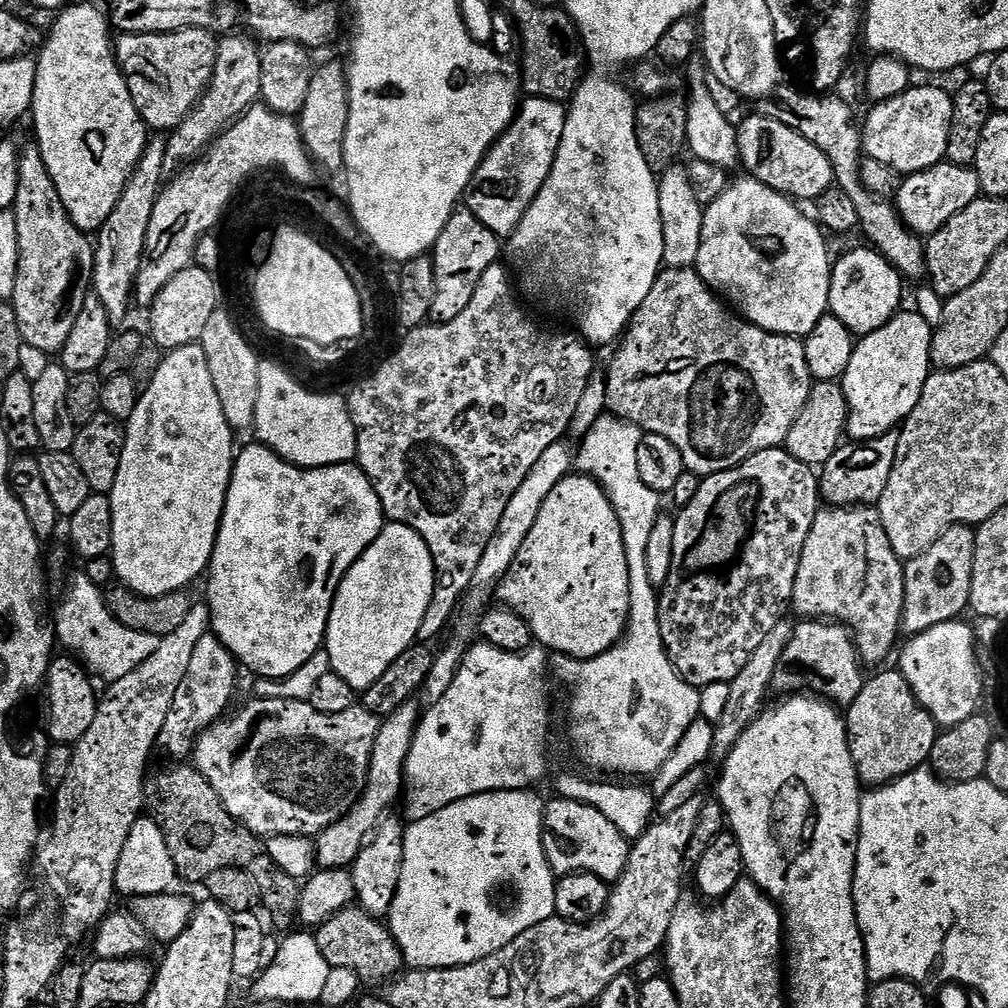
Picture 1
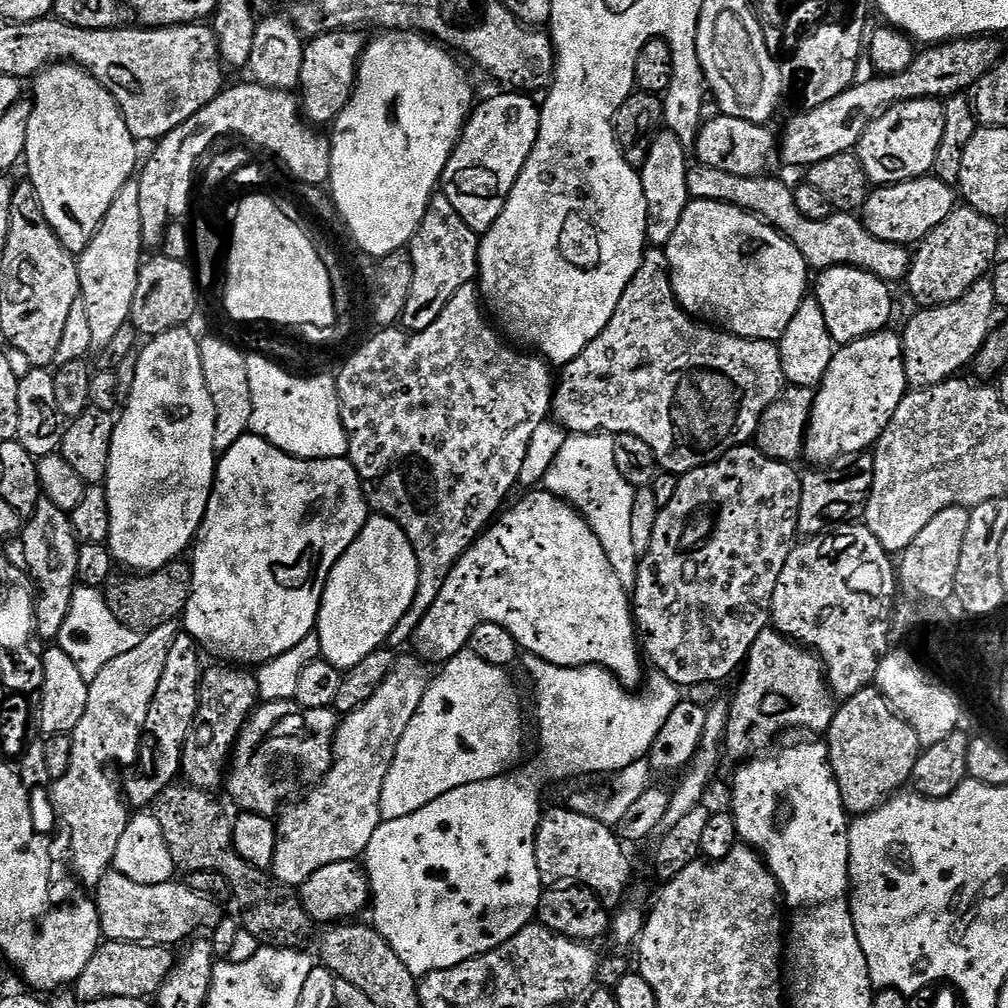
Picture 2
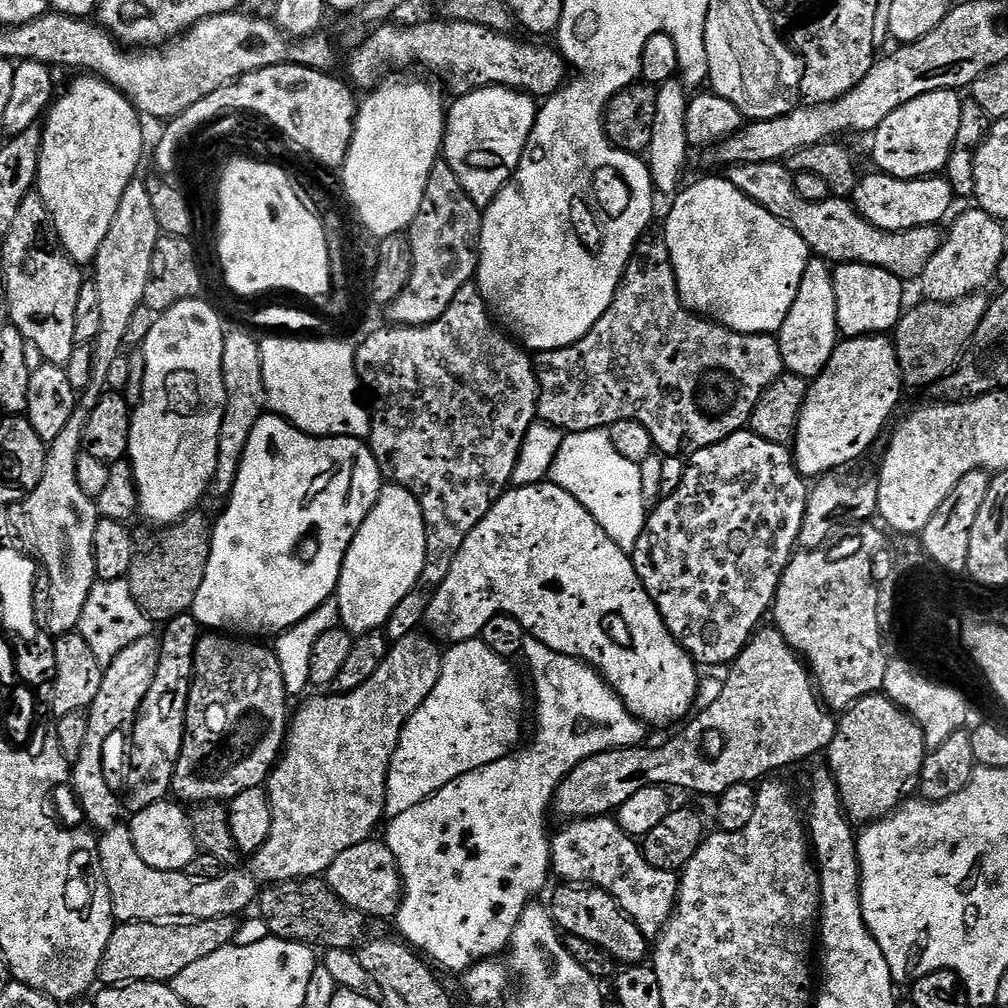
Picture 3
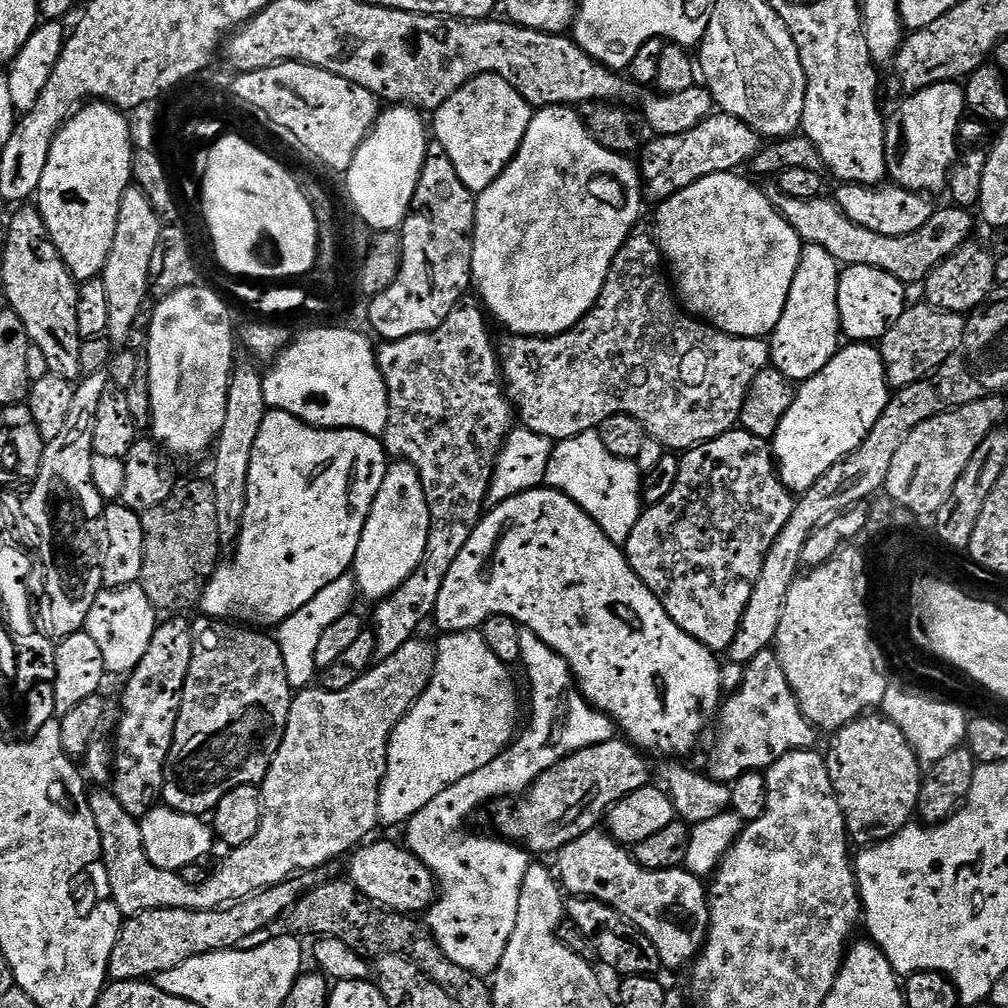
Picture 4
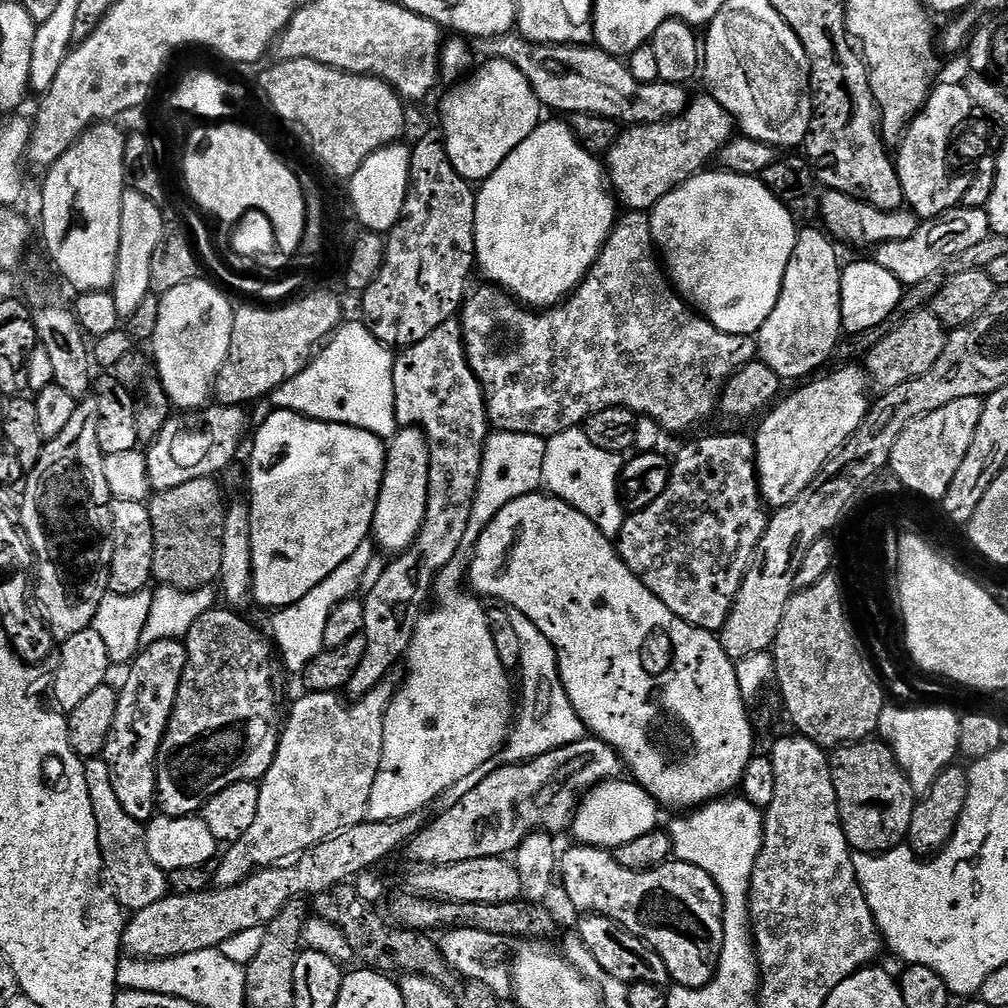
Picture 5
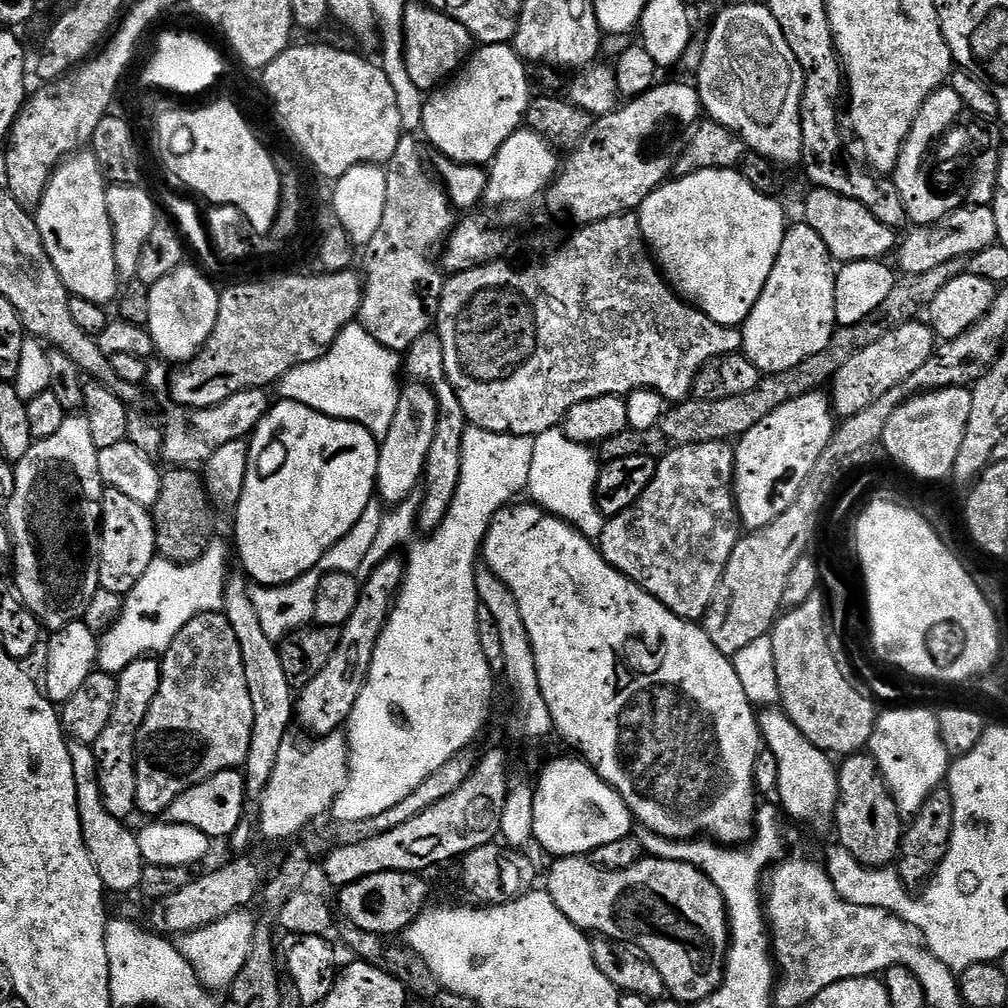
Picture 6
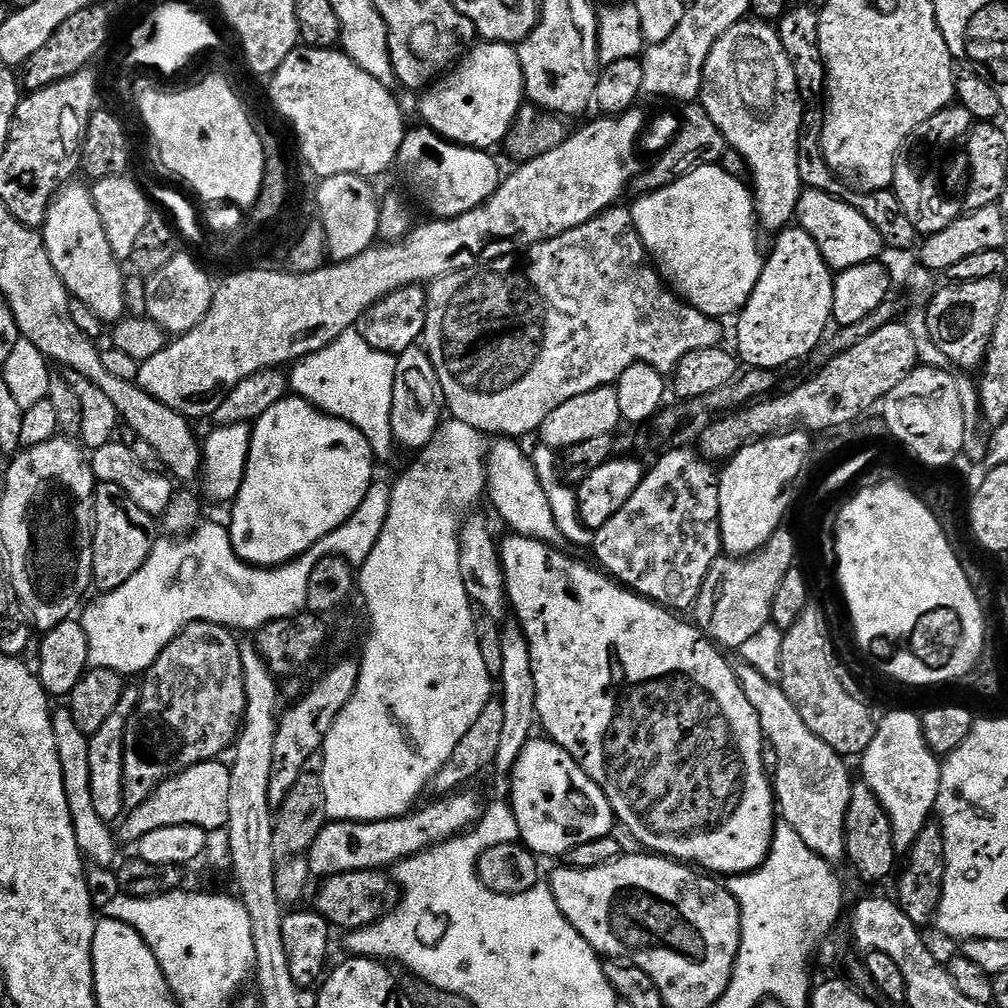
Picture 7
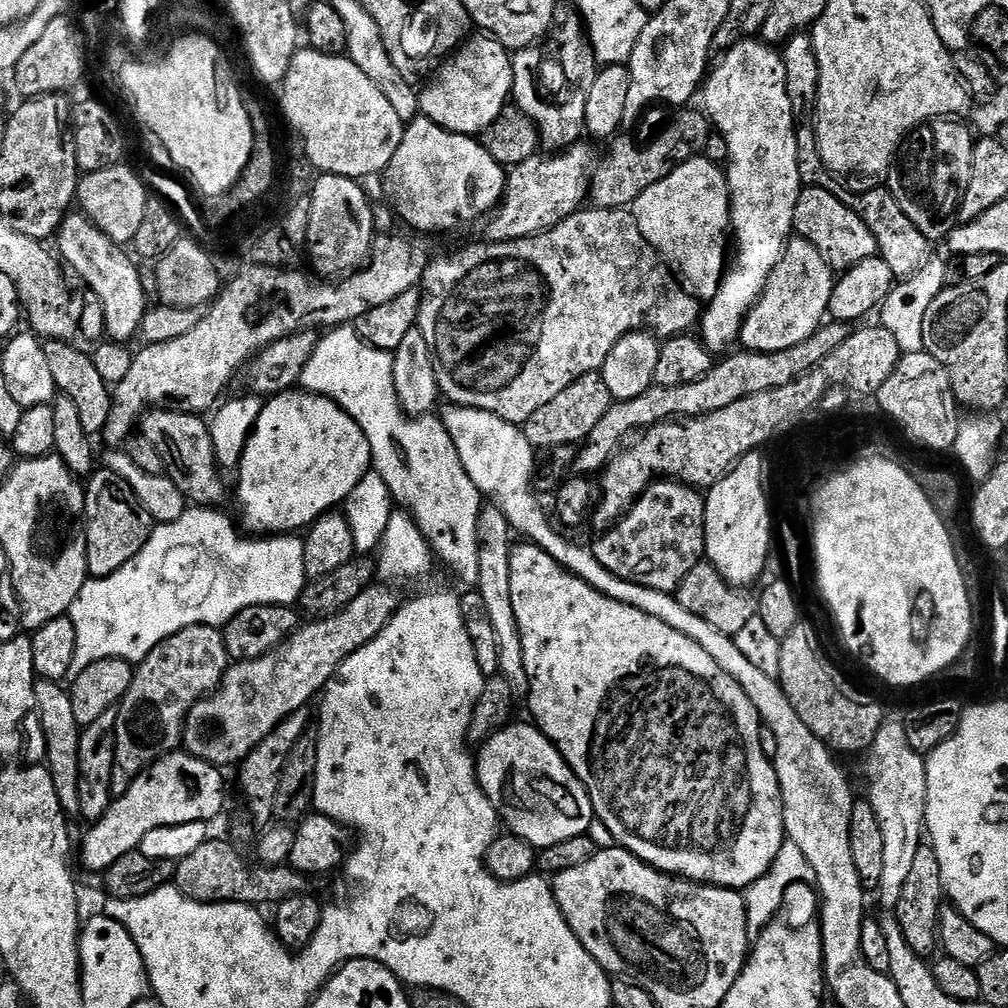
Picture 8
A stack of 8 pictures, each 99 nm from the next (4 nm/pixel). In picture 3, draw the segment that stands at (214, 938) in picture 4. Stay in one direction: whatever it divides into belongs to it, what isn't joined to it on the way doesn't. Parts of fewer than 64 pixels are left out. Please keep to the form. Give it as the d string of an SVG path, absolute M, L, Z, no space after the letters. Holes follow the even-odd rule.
M230 916L213 920L193 920L191 922L161 922L158 924L122 924L117 923L106 946L106 954L102 954L99 983L104 986L121 986L143 980L170 982L182 973L186 967L202 959L208 959L214 951L233 943L236 937L237 921Z

